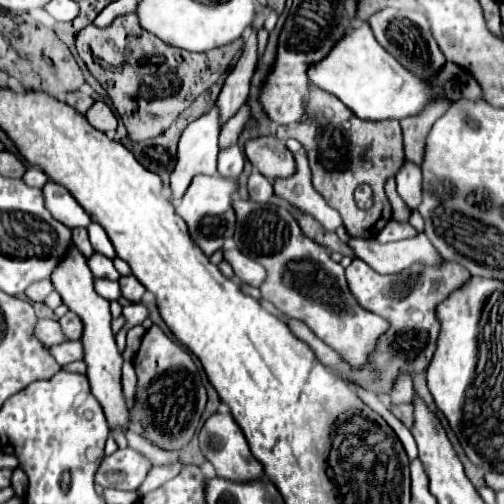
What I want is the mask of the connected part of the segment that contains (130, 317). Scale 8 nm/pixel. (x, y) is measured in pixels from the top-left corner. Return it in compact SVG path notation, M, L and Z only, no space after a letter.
M128 304L122 307L122 314L126 316L126 326L124 330L136 326L136 324L142 324L142 320L148 316L148 310L144 308L144 304Z

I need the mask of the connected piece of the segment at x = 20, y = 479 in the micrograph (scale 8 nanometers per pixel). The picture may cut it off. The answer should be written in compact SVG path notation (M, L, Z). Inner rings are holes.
M18 466L14 470L14 476L12 476L12 488L16 490L16 496L24 496L26 492L26 486L28 486L28 478L26 478L26 472L22 470L22 466Z

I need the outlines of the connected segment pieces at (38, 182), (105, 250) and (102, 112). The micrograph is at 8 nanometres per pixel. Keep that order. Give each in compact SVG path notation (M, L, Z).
M30 168L26 174L24 174L24 178L22 178L28 186L38 186L38 188L42 188L46 182L48 182L48 176L46 176L46 172L42 170L42 168Z
M92 222L92 224L88 226L88 234L90 234L90 242L92 242L92 246L94 246L94 250L96 250L98 254L104 254L104 256L108 256L108 258L114 258L114 256L116 256L114 246L112 246L106 230L104 230L100 224Z
M94 102L94 106L86 112L86 120L100 132L104 132L106 136L114 138L116 134L116 118L112 114L112 110L104 104L104 102Z

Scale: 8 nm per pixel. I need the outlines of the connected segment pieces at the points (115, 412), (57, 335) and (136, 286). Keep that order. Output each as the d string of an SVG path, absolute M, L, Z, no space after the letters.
M76 246L70 248L70 254L52 272L52 284L54 284L56 292L62 296L68 310L78 314L84 324L84 332L82 332L80 340L84 346L84 362L88 368L86 376L90 380L90 390L92 390L94 398L102 404L110 428L126 428L128 426L128 410L126 410L126 402L124 402L122 386L120 386L120 368L122 368L124 358L116 348L114 334L110 328L110 320L112 320L110 302L104 300L94 290L94 274L90 272L86 258L78 252Z
M38 318L36 320L36 338L44 344L44 346L52 346L52 344L60 344L66 340L66 336L60 330L60 324L56 320L48 320L48 318Z
M122 276L118 282L120 282L122 296L128 298L130 302L138 302L142 298L142 294L146 292L146 288L140 284L140 280L136 276Z

